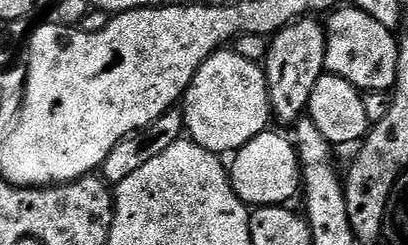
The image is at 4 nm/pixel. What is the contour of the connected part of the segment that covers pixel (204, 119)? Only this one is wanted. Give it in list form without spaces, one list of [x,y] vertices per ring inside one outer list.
[[[234,48],[217,50],[193,76],[181,99],[181,109],[183,129],[190,141],[220,156],[234,155],[249,140],[264,133],[268,129],[267,120],[272,119],[267,71],[260,63],[237,56]]]

